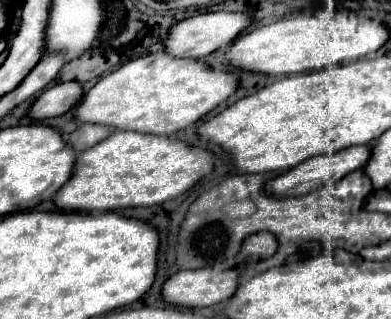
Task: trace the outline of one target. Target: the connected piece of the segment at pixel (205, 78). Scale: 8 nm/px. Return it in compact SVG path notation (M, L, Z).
M165 51L133 59L93 85L75 109L81 123L109 125L115 131L171 135L193 125L237 89L237 75L211 69L195 59L171 57Z

